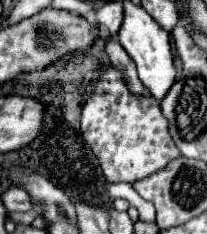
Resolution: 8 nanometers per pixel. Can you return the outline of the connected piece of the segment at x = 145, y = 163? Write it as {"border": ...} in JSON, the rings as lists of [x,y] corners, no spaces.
{"border":[[[113,65],[97,79],[91,97],[81,109],[81,135],[103,169],[107,181],[135,183],[151,173],[165,169],[167,163],[181,157],[167,131],[167,119],[153,97],[135,95],[127,89],[125,79]]]}

